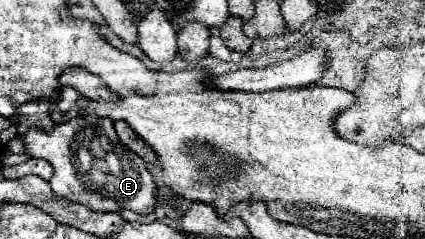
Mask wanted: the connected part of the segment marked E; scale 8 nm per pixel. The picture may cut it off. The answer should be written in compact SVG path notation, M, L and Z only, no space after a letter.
M92 114L76 116L56 124L50 132L30 128L20 138L24 154L44 158L52 164L54 176L50 178L50 186L56 196L80 202L98 212L118 212L128 208L150 214L156 210L156 184L152 182L146 162L120 142L110 120Z

